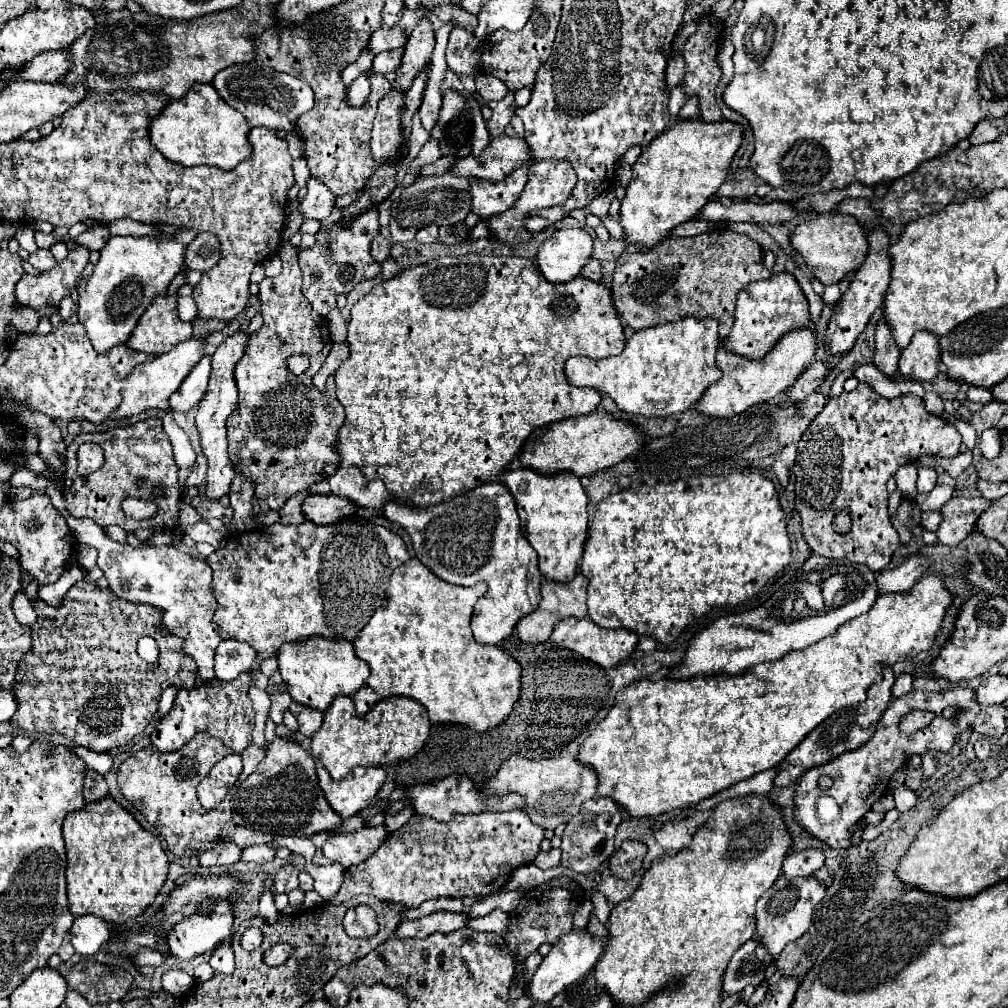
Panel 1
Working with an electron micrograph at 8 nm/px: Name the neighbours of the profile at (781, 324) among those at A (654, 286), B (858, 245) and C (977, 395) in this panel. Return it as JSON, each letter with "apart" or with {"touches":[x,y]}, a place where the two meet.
{"A":{"touches":[736,300]},"B":"apart","C":"apart"}

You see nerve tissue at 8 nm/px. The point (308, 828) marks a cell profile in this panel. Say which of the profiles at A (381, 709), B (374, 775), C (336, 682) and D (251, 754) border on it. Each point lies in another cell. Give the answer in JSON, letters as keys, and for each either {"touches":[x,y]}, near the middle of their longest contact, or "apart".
{"A":{"touches":[313,757]},"B":{"touches":[324,794]},"C":"apart","D":{"touches":[258,764]}}

